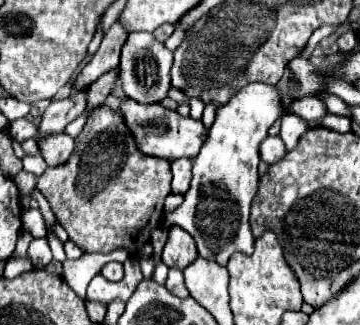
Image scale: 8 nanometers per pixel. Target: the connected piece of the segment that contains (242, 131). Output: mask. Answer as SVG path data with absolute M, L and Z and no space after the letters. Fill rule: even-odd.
M263 82L243 86L227 104L217 108L209 138L193 164L191 188L183 204L163 218L165 224L177 224L193 236L201 258L225 266L233 252L253 252L255 238L249 226L249 210L259 184L259 146L281 116L283 102L279 88ZM219 184L223 190L219 190Z

